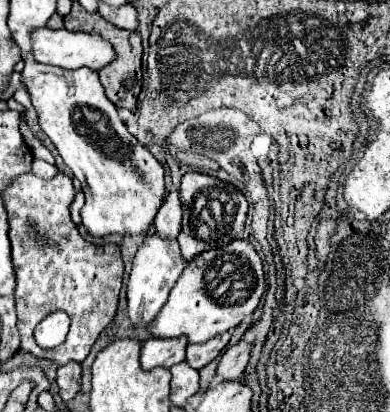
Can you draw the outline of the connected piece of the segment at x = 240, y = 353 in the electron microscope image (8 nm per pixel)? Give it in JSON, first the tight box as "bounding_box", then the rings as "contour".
{"bounding_box":[217,341,251,381],"contour":[[[239,341],[235,343],[233,347],[227,347],[225,353],[221,355],[221,361],[219,361],[219,367],[217,367],[217,373],[227,379],[227,381],[237,381],[241,379],[245,367],[247,367],[247,361],[249,361],[249,353],[251,353],[251,343],[247,341]]]}

